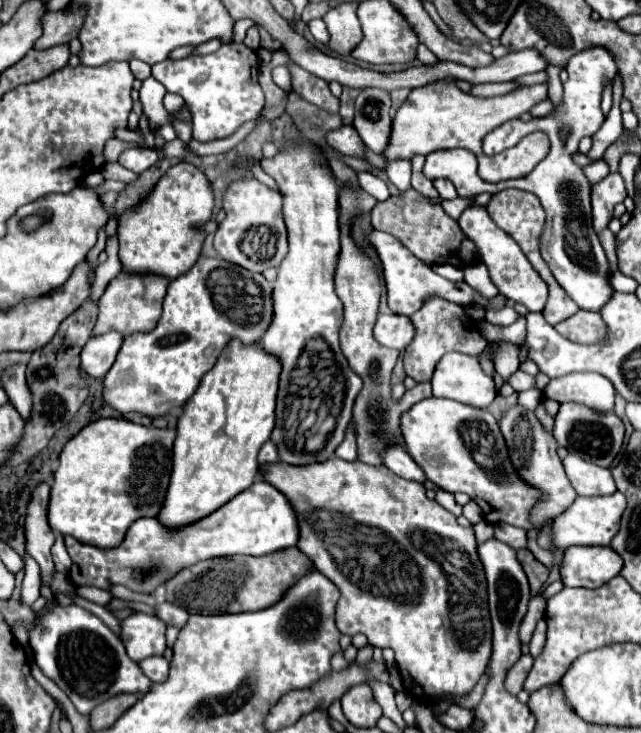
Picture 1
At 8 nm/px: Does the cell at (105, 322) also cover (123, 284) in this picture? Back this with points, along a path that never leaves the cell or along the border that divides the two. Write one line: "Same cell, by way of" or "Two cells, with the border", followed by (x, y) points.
Same cell, by way of (110, 302)

